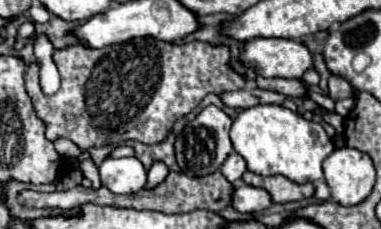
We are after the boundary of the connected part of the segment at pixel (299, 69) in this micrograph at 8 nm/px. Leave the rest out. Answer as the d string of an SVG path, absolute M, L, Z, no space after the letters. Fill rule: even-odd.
M251 39L245 43L239 59L261 77L299 79L313 67L309 49L293 39Z

